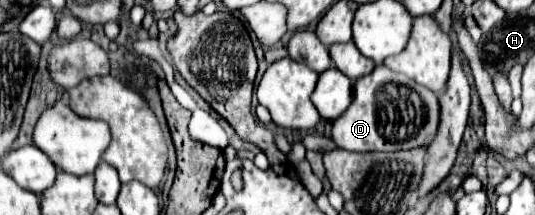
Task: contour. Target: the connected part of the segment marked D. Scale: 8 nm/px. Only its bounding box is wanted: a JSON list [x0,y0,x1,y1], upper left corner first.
[331,65,439,151]

